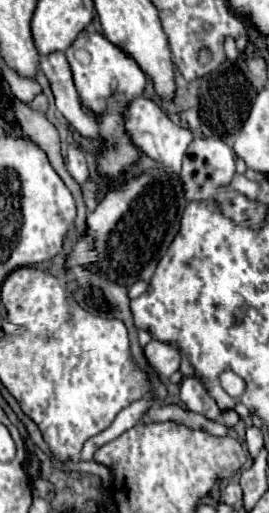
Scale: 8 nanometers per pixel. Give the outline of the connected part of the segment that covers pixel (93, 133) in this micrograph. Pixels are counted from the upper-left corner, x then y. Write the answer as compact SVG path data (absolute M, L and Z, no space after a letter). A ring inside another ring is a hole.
M52 52L40 60L40 70L46 74L56 98L56 108L60 114L86 138L102 140L100 128L94 118L86 116L80 108L80 96L72 82L72 72L66 62L64 52Z

